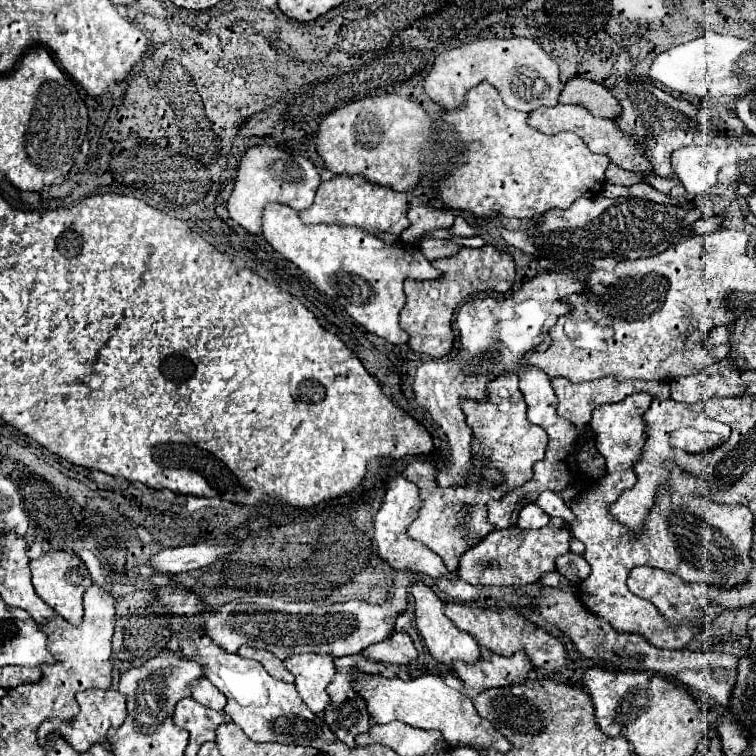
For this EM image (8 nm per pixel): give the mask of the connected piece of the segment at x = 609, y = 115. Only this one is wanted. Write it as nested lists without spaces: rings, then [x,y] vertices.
[[[579,77],[565,83],[565,89],[559,95],[559,103],[577,103],[589,109],[593,115],[605,119],[617,119],[621,115],[621,105],[607,87]]]

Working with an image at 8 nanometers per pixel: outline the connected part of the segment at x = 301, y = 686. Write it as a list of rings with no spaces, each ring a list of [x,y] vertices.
[[[303,653],[293,655],[283,661],[283,665],[295,675],[295,687],[307,707],[321,715],[329,705],[329,695],[325,687],[335,677],[335,665],[331,655],[317,655],[317,653]]]

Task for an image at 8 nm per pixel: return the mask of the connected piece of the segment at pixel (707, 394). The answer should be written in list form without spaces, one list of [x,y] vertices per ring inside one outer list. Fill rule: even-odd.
[[[725,357],[721,363],[713,363],[703,371],[671,381],[671,399],[681,403],[697,403],[711,397],[737,397],[743,395],[745,383],[733,361]]]

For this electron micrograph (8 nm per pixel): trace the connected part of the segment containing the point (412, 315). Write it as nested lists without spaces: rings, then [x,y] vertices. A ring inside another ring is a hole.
[[[485,245],[483,249],[465,247],[463,253],[449,257],[445,261],[433,261],[435,267],[443,271],[443,277],[435,281],[405,281],[407,303],[401,309],[401,327],[409,335],[409,347],[431,357],[443,357],[451,351],[453,329],[451,317],[459,303],[477,297],[479,293],[507,293],[515,279],[513,257]]]

